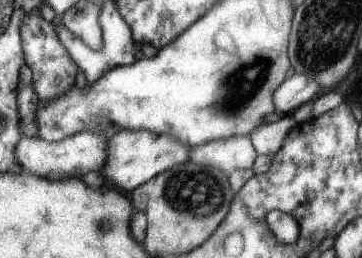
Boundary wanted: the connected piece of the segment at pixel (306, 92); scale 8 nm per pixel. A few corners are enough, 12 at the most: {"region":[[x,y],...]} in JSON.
{"region":[[294,73],[273,94],[275,112],[292,114],[319,88]]}

